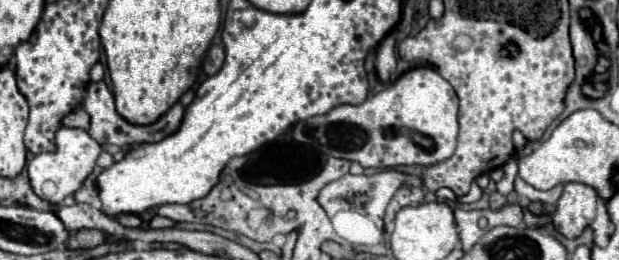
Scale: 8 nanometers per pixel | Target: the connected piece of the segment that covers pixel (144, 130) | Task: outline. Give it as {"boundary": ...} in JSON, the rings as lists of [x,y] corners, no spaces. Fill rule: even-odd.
{"boundary":[[[91,82],[83,100],[83,110],[91,116],[91,128],[89,128],[89,136],[93,140],[97,140],[99,144],[115,144],[115,146],[135,146],[135,144],[145,144],[145,140],[163,140],[165,136],[169,136],[169,132],[177,132],[177,128],[181,126],[181,112],[185,112],[185,106],[181,102],[177,102],[167,114],[163,114],[155,124],[151,126],[133,126],[127,120],[123,120],[117,112],[115,112],[115,104],[113,104],[113,94],[107,88],[105,82]]]}

